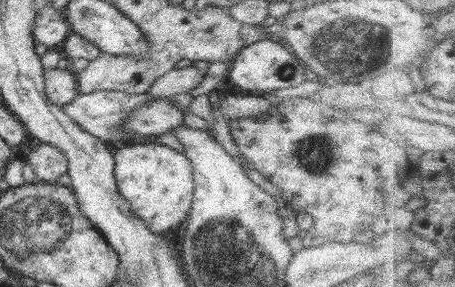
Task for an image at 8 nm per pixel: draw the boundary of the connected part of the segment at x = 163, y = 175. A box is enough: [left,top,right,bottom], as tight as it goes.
[114,141,195,233]

